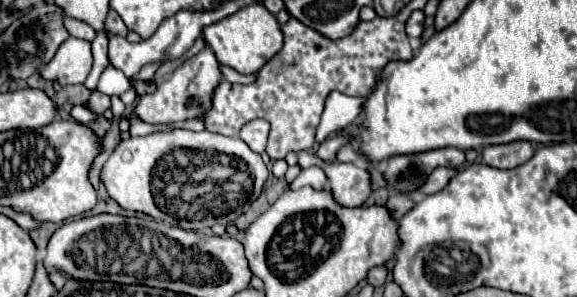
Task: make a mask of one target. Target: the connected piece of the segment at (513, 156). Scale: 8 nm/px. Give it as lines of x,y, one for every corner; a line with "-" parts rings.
513,141
505,145
489,145
483,149
483,163
497,169
515,169
533,157
535,149
529,141

